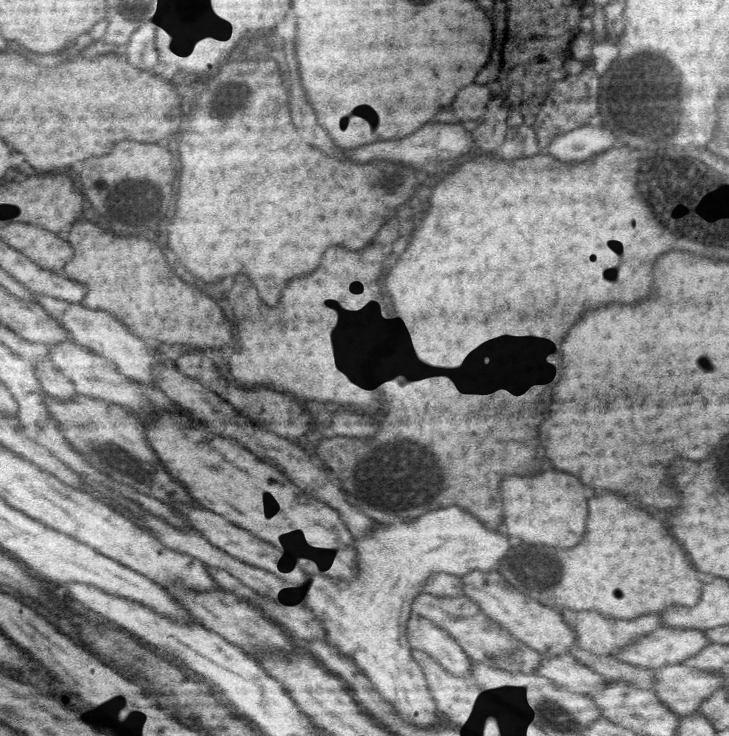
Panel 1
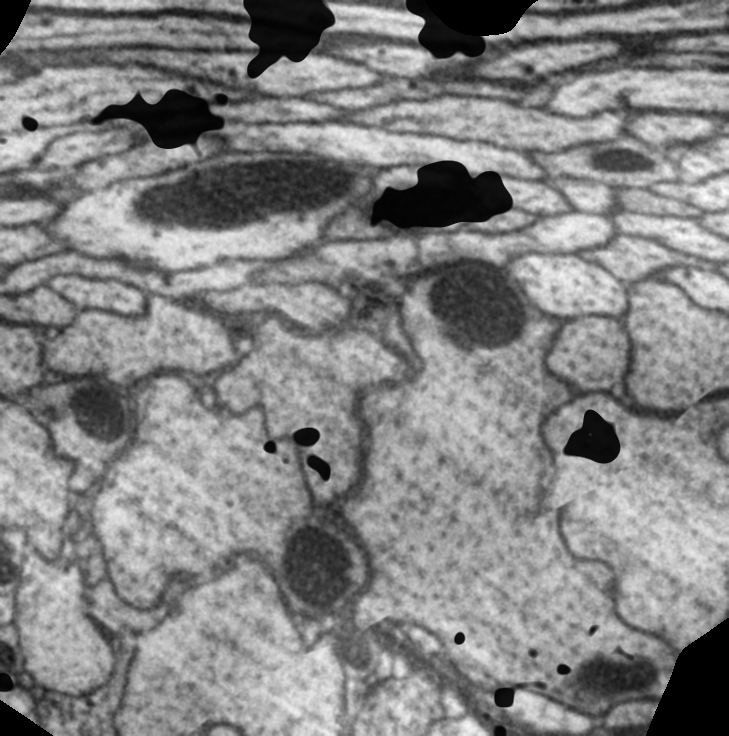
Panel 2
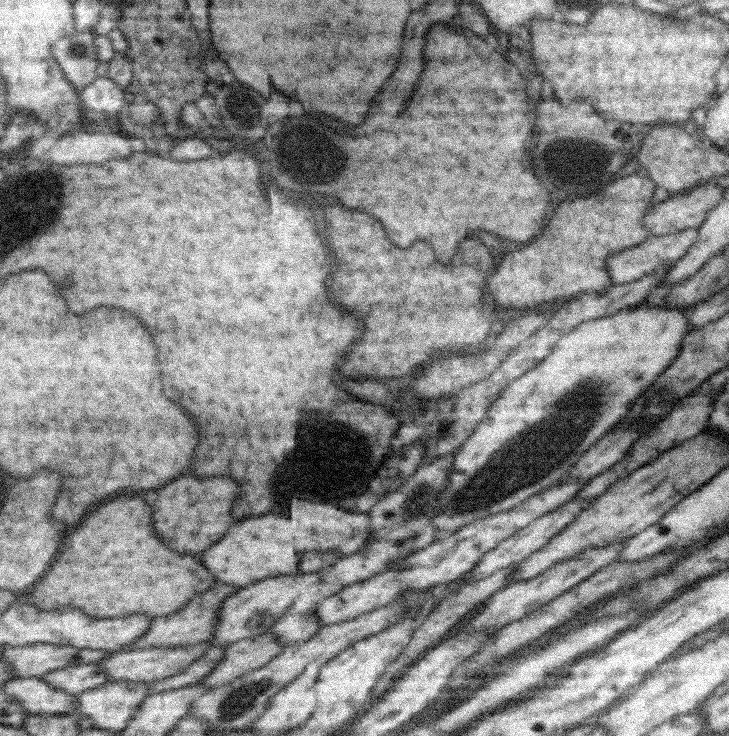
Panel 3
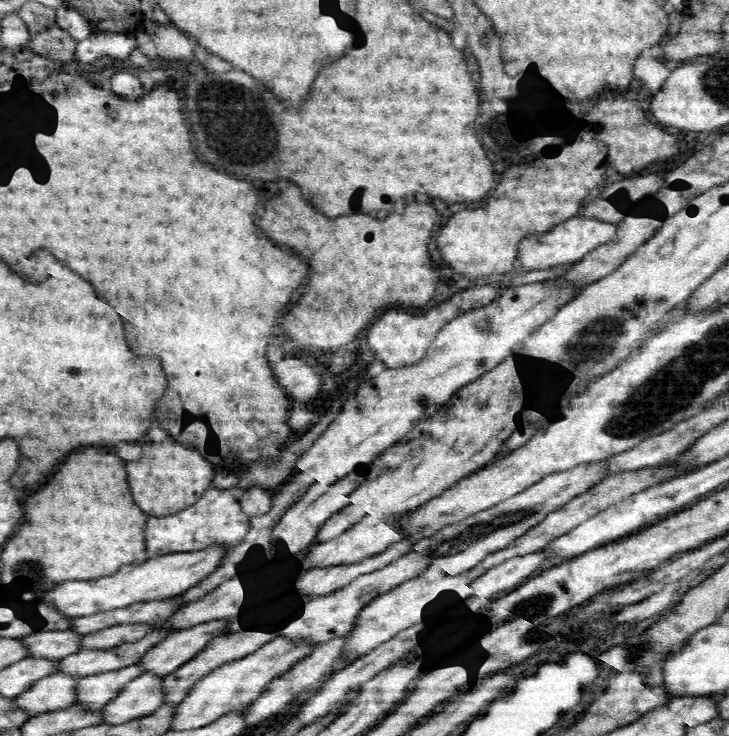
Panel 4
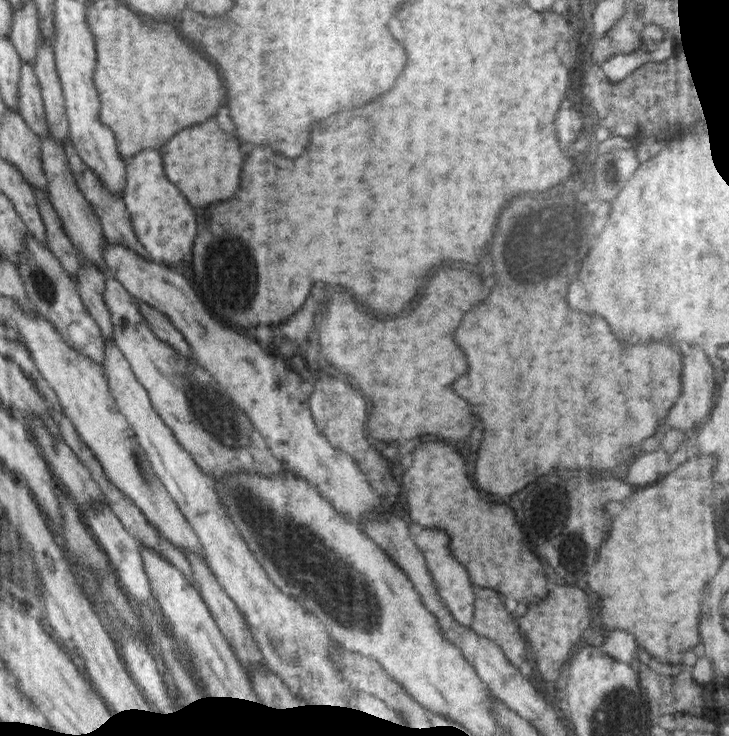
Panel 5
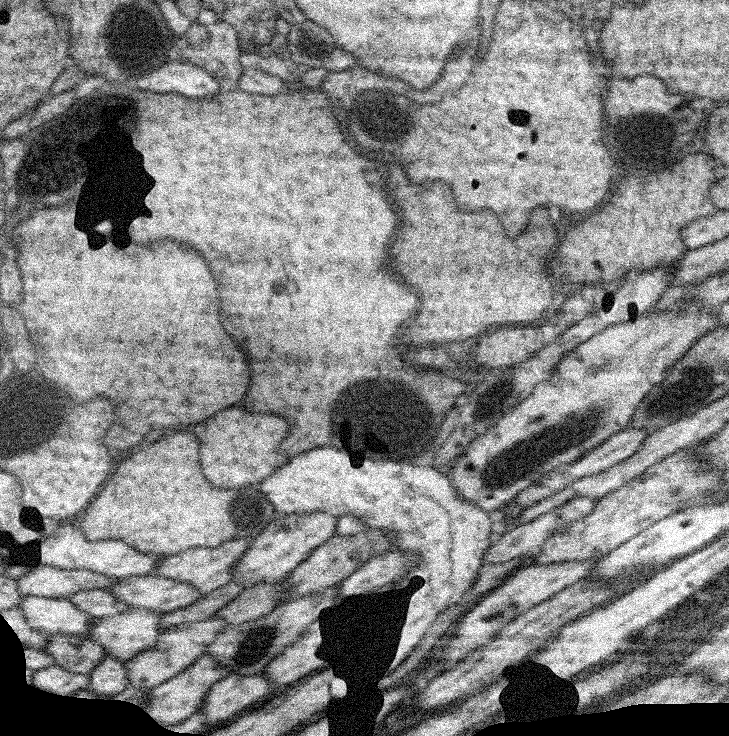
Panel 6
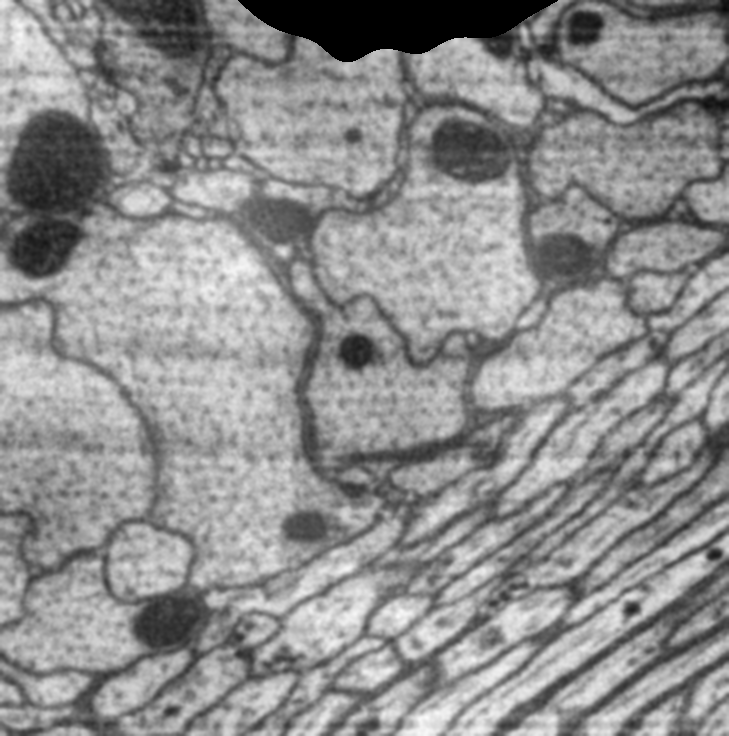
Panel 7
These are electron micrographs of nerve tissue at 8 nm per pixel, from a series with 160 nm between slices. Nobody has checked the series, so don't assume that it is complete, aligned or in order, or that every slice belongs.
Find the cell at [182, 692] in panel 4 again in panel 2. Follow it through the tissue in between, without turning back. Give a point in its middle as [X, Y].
[707, 194]

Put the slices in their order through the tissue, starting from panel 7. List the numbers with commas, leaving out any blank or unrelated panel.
7, 1, 6, 3, 2, 5, 4

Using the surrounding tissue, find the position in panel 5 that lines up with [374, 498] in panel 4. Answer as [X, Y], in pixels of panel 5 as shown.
[188, 396]

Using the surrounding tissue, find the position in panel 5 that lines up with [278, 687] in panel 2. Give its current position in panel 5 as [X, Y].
[677, 219]

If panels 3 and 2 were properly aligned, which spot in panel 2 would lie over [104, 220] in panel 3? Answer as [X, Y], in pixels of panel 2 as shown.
[537, 622]

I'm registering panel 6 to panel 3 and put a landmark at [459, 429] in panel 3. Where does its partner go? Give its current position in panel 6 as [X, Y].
[516, 388]

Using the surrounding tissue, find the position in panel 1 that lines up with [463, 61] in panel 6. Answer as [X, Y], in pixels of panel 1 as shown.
[319, 113]

